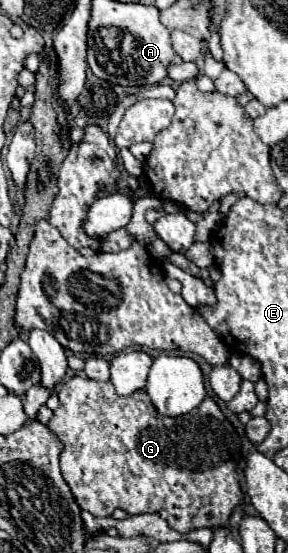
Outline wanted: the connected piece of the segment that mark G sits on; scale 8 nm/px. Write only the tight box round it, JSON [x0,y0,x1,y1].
[49,376,243,534]

